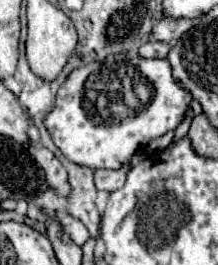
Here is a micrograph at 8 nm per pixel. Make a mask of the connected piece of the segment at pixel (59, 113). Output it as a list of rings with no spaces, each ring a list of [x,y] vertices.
[[[130,51],[124,55],[108,55],[104,61],[74,69],[60,85],[54,109],[46,115],[44,127],[68,161],[90,169],[118,169],[150,141],[176,129],[184,119],[190,101],[192,95],[174,81],[168,59],[144,59],[136,51]]]

